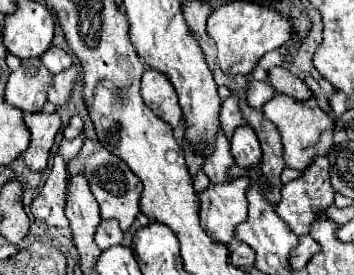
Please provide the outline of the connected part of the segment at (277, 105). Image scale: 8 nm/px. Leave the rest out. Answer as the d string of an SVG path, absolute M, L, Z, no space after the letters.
M276 93L276 97L262 107L262 113L264 113L264 117L266 117L268 121L272 121L272 123L278 127L278 131L280 131L280 135L282 135L282 145L284 145L284 161L286 161L286 165L292 167L292 169L304 171L304 169L312 163L314 157L326 155L326 153L330 151L332 143L334 143L334 141L332 141L334 123L332 123L332 119L316 105L314 99L308 99L308 103L304 103L304 101L292 99L292 97L288 97L288 95L284 95L284 93Z

